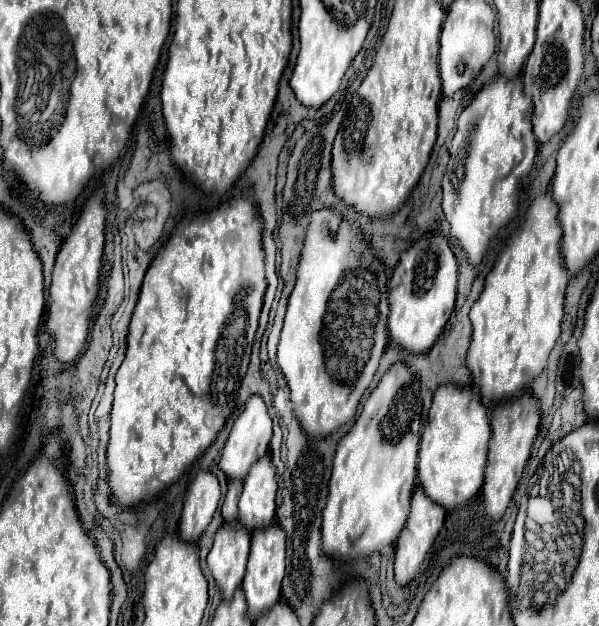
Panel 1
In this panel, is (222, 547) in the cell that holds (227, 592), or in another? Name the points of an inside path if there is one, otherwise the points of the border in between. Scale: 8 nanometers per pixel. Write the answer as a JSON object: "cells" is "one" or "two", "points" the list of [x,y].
{"cells":"one","points":[[234,576]]}

